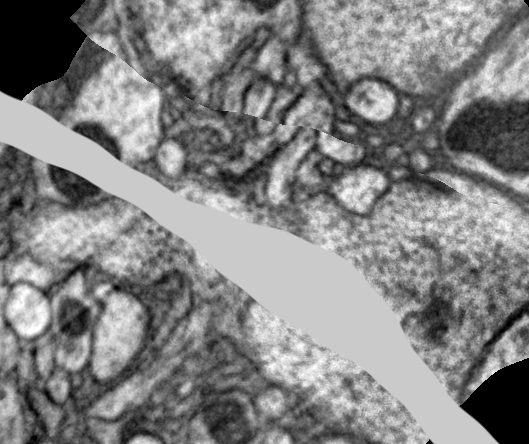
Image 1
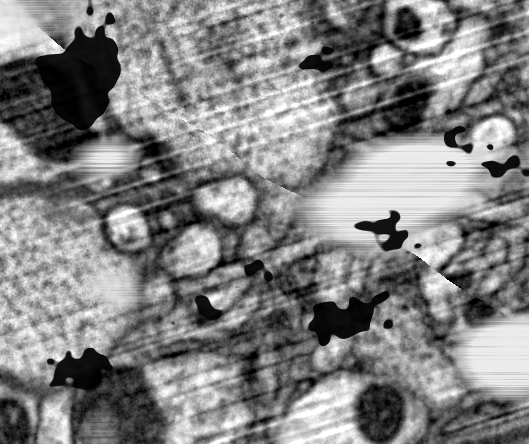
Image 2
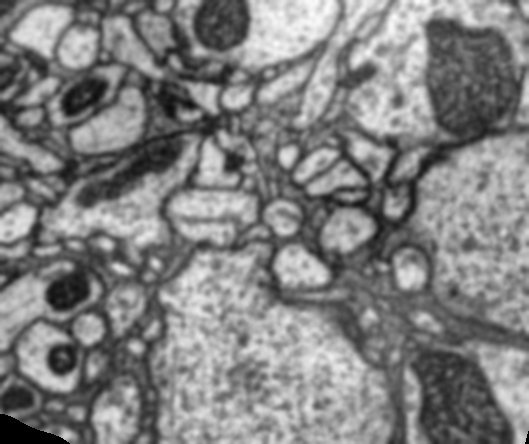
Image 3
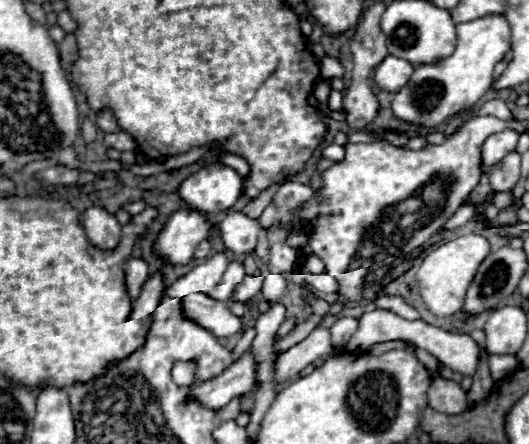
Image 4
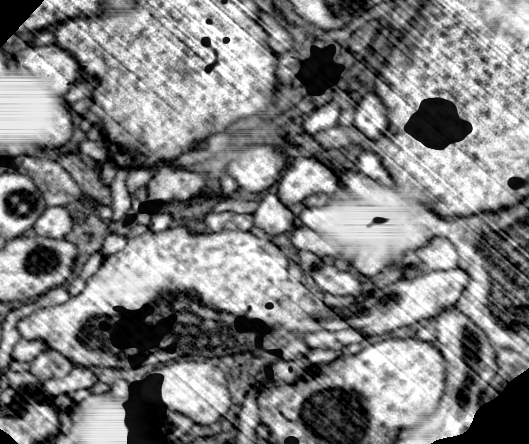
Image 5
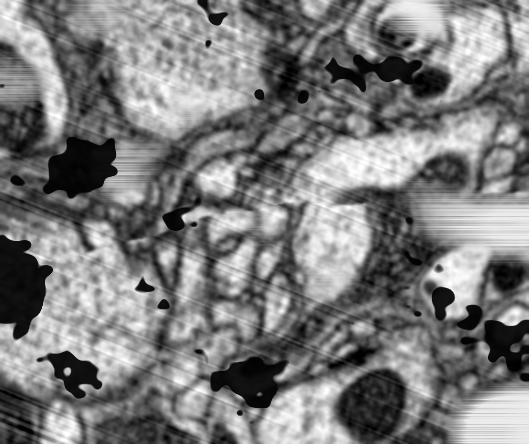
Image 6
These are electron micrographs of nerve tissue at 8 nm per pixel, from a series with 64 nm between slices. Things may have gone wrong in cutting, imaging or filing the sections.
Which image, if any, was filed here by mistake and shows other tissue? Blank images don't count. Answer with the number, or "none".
none

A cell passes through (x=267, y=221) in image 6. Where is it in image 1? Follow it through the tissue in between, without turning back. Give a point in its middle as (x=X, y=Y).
(x=309, y=177)

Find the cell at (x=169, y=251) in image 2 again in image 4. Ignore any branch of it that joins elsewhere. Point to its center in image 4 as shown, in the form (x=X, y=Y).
(x=177, y=241)

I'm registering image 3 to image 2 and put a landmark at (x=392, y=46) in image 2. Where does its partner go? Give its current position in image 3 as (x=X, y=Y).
(x=80, y=340)

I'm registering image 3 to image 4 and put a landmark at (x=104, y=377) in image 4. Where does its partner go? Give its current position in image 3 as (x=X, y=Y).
(x=476, y=120)

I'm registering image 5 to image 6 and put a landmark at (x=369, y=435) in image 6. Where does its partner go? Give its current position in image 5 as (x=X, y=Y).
(x=362, y=433)

